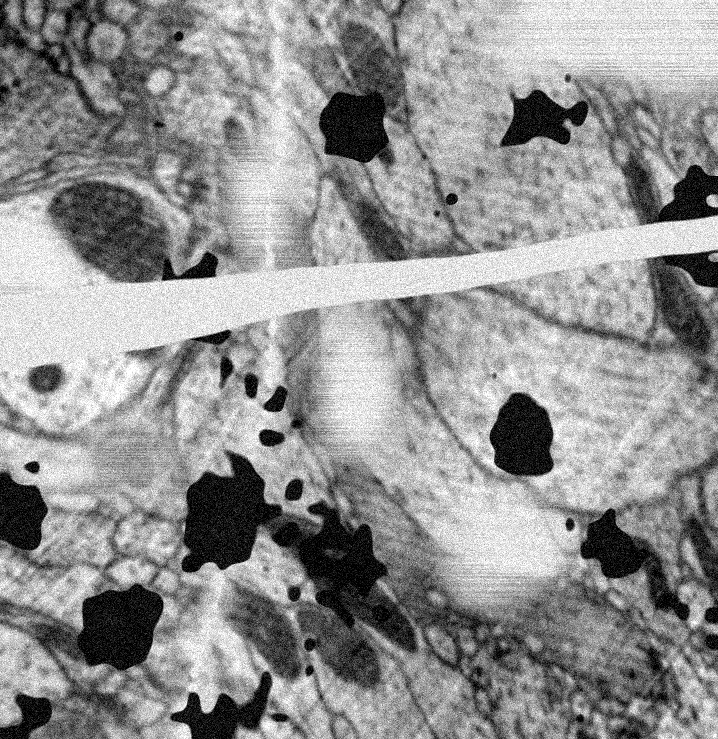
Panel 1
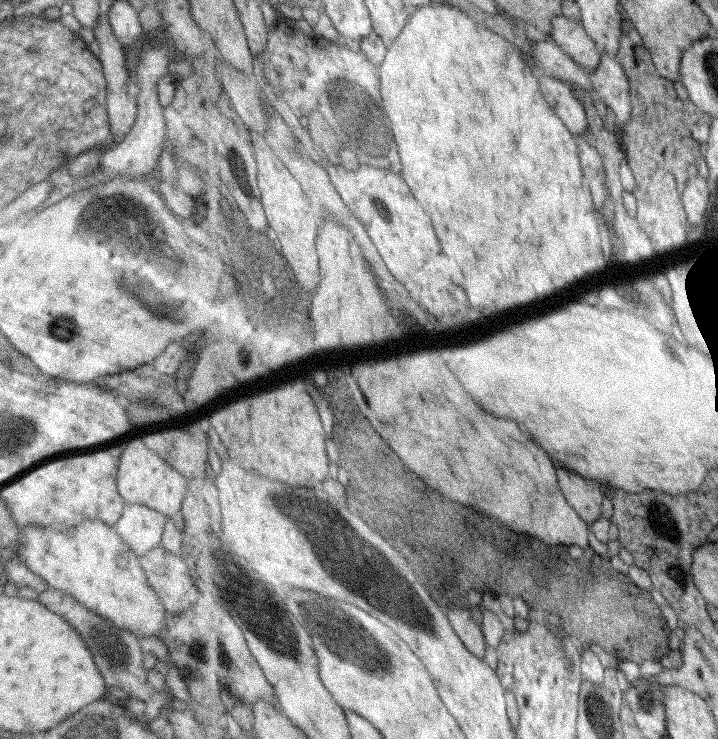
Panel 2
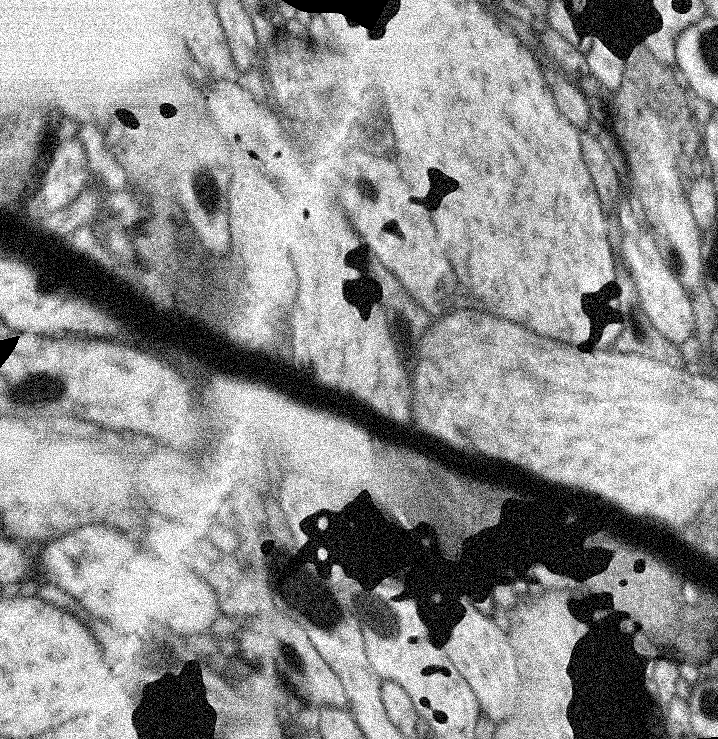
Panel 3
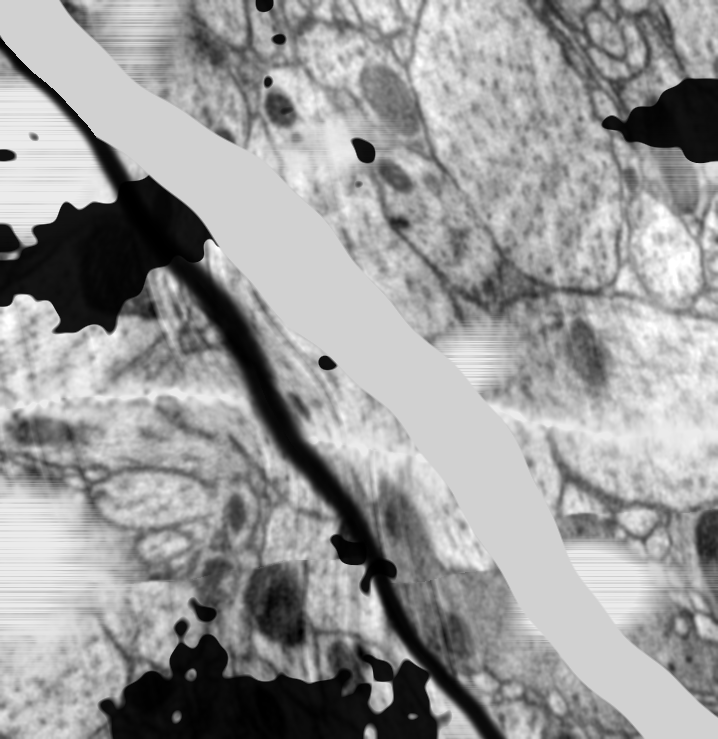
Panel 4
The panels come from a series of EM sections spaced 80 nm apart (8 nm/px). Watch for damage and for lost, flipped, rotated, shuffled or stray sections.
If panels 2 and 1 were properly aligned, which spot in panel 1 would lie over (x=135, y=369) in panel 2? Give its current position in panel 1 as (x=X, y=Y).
(x=126, y=412)

